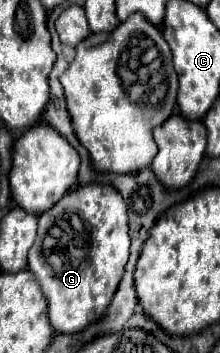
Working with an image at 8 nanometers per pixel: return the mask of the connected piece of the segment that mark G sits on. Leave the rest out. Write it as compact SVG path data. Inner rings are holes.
M87 184L67 192L51 210L39 216L39 234L29 250L29 270L35 274L49 302L49 320L59 334L83 332L93 320L105 314L117 284L123 276L123 268L129 258L129 226L127 208L121 194L113 186Z

